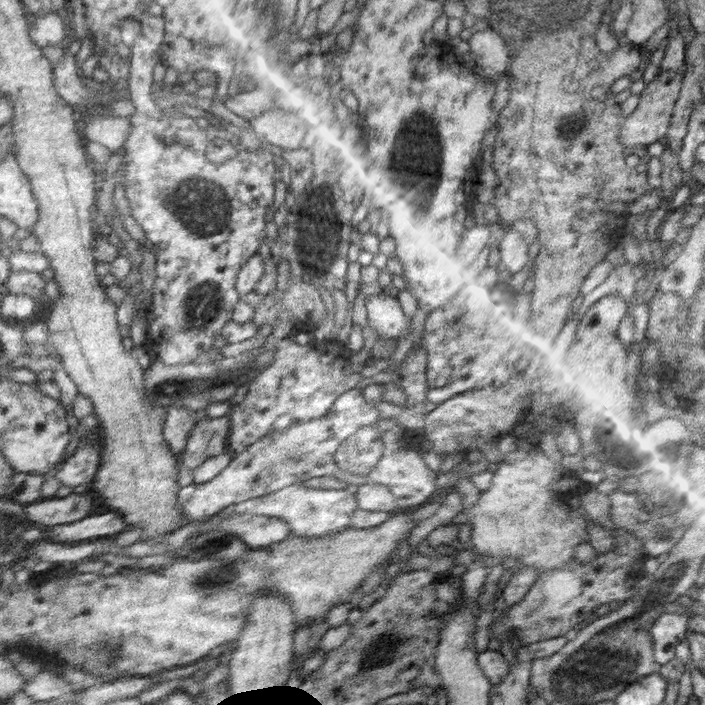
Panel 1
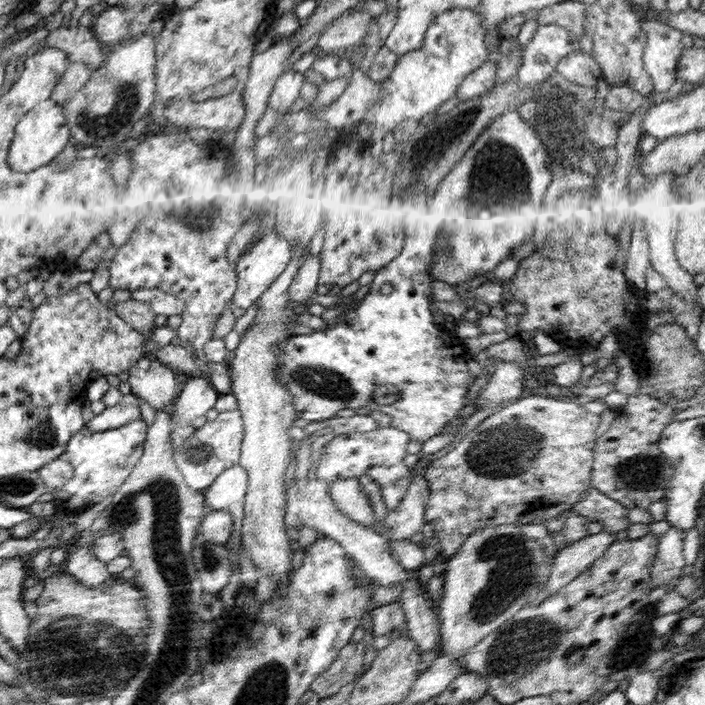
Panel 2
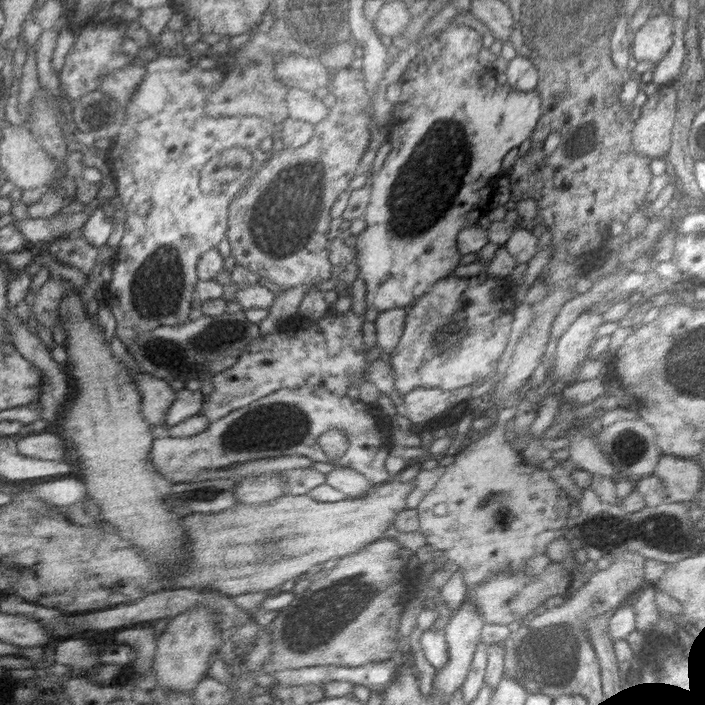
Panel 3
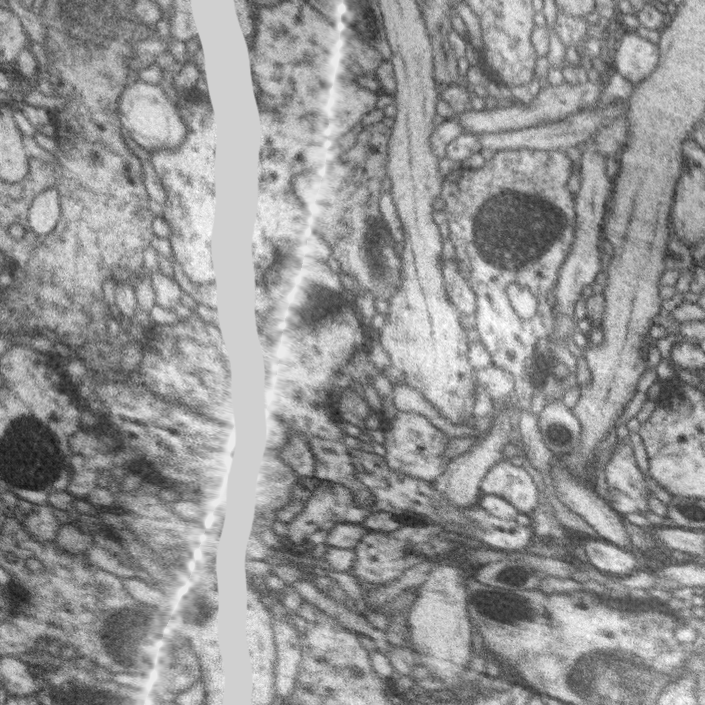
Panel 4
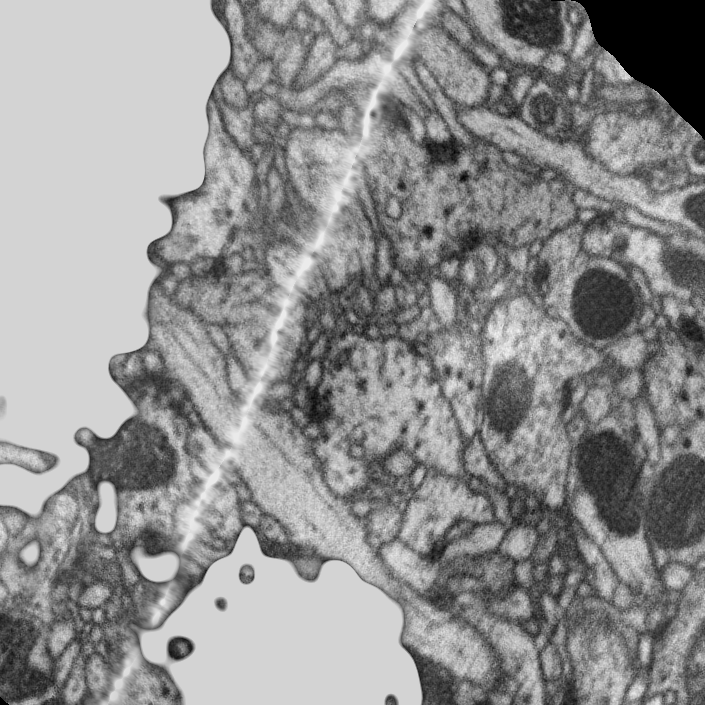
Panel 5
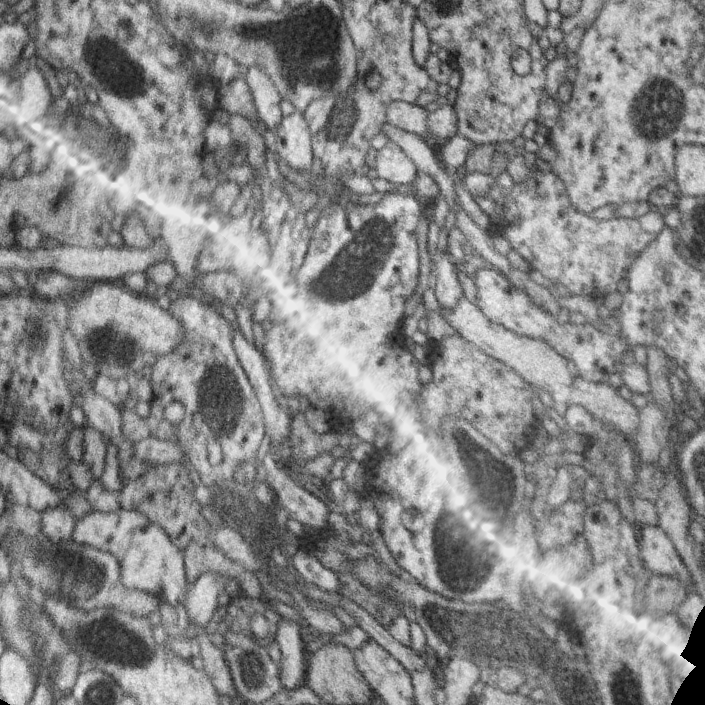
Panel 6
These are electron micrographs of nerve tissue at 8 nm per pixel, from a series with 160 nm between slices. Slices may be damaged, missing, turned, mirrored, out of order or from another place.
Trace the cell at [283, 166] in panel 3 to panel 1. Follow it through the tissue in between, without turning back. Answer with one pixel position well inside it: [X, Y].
[315, 245]

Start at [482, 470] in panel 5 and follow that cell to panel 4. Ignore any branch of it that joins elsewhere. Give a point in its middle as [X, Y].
[295, 455]

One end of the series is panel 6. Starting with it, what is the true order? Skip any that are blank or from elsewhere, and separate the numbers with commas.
6, 2, 5, 4, 1, 3

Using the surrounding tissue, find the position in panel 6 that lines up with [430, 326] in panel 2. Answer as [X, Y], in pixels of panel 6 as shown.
[369, 412]

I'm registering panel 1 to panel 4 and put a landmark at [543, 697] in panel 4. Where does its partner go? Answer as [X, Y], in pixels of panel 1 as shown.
[166, 675]

